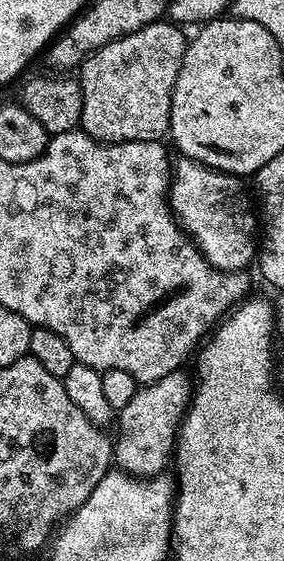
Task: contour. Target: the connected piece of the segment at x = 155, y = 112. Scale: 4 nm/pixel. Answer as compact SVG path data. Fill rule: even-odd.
M156 22L133 34L125 34L101 46L83 61L77 72L77 79L83 91L79 122L82 131L88 136L102 140L104 144L122 144L125 140L162 141L168 135L173 86L177 82L177 74L181 70L189 40L186 35L183 37L184 29L180 25L174 22L163 23Z

